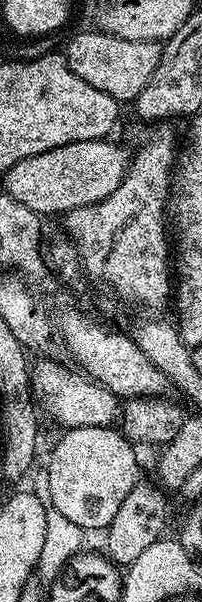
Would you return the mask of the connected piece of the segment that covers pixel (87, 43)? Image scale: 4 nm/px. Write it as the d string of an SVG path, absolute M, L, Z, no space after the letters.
M101 29L94 31L78 31L66 43L64 54L70 71L80 77L80 81L88 81L92 89L100 89L100 93L108 93L108 97L119 101L133 101L152 81L152 73L156 73L156 65L160 65L162 43L152 41L128 41L115 35L108 35Z

